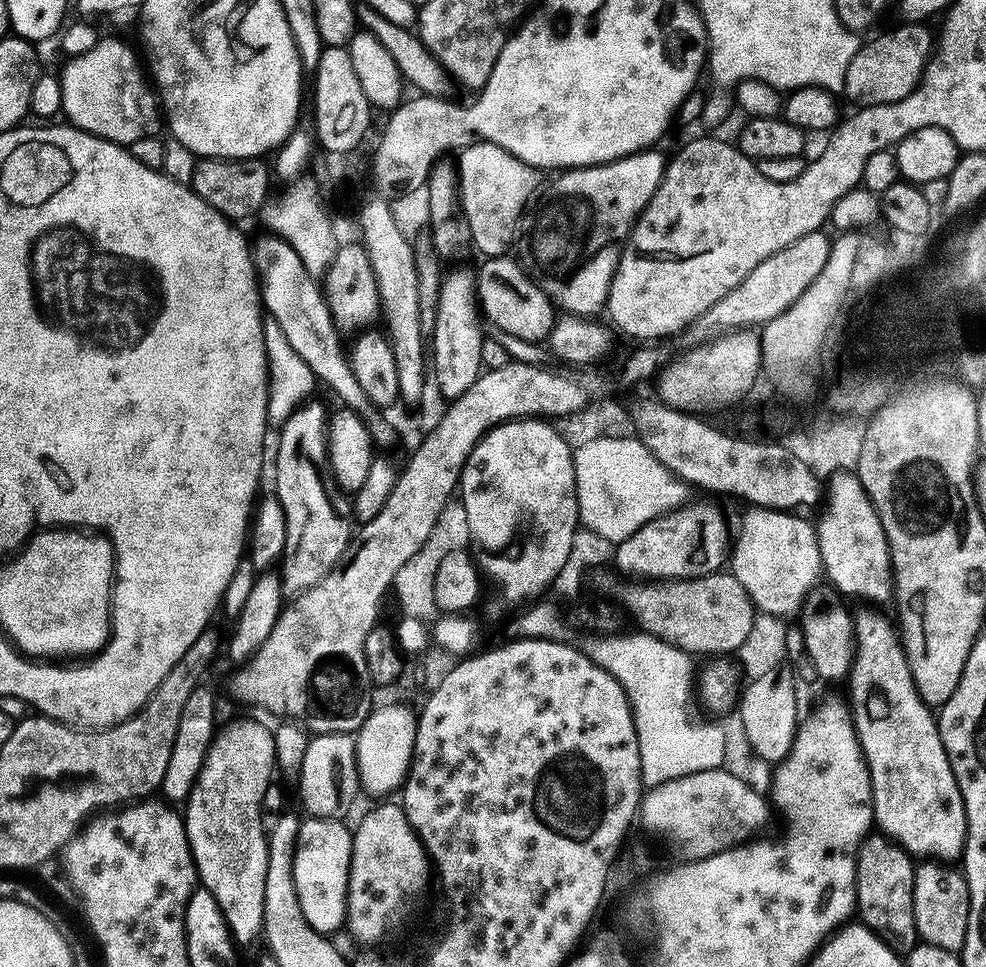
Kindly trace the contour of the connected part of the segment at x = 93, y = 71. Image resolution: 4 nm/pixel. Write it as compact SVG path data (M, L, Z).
M104 36L95 44L93 50L73 56L66 63L68 64L59 77L59 82L63 86L62 112L65 117L68 116L67 121L73 127L94 133L104 140L121 146L130 146L138 138L157 136L161 133L162 112L157 95L151 88L145 71L143 74L138 58L130 45L118 38Z

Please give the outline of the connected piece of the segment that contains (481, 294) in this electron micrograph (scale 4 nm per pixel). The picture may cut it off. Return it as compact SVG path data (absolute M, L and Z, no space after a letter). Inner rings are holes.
M510 256L487 257L482 263L476 281L478 300L485 317L489 317L500 332L530 342L547 341L551 337L552 326L558 319L552 297L535 279L528 280L527 274Z

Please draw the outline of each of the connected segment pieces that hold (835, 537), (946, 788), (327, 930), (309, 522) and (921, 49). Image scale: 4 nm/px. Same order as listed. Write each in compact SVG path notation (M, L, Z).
M836 470L827 477L826 499L823 501L824 513L820 521L815 521L816 541L820 547L820 563L825 577L829 576L831 587L837 593L845 592L848 596L866 596L872 600L889 599L890 596L890 557L888 539L882 530L882 522L878 518L872 499L866 494L855 471Z
M864 612L858 616L854 622L854 644L855 652L850 669L850 681L852 680L852 700L851 707L854 709L854 723L856 726L856 736L860 740L860 748L864 751L864 761L868 764L868 773L872 779L872 815L874 824L883 835L889 840L899 844L909 856L913 858L927 858L932 862L956 862L961 859L964 851L964 839L966 838L966 810L962 802L962 794L958 790L958 782L954 778L954 770L950 770L950 762L946 758L946 750L942 746L940 737L940 725L933 709L920 700L919 694L912 681L908 659L904 656L903 643L898 642L898 632L884 616L879 616L876 612Z
M308 818L301 823L300 833L297 836L296 853L294 854L294 886L298 890L298 902L302 906L302 914L314 930L325 934L333 934L346 924L346 911L348 909L348 875L350 874L350 862L352 861L352 837L351 827L344 825L343 819L321 820Z
M305 403L292 413L292 417L280 429L280 445L276 448L276 488L274 495L280 499L286 514L286 546L282 557L284 572L282 583L285 593L299 594L304 589L327 576L341 563L340 555L347 553L348 539L353 539L352 505L349 497L336 487L332 470L328 466L328 443L326 441L326 411L320 404Z
M900 22L897 28L892 28L889 32L884 32L881 36L876 36L872 41L861 43L860 48L854 54L854 58L848 63L846 78L844 79L843 95L848 95L853 100L853 105L869 108L879 104L889 104L898 102L906 98L906 94L914 91L920 82L924 69L930 59L930 53L934 48L934 36L924 29L923 23Z

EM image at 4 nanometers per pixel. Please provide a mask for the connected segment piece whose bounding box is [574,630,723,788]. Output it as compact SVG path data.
M633 630L629 636L617 634L588 634L574 640L575 647L584 653L590 662L606 670L622 686L628 704L632 707L634 730L638 734L638 754L640 755L640 783L648 788L659 783L696 771L714 770L723 762L723 730L717 724L691 724L688 721L688 694L693 693L694 672L692 676L693 657L673 645L649 636L641 630Z

